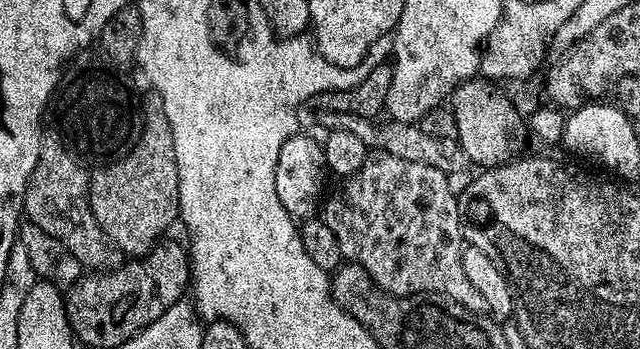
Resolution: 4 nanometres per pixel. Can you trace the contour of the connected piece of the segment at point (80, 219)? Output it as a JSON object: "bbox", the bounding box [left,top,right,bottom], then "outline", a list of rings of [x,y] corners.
{"bbox":[22,144,124,270],"outline":[[[43,144],[38,152],[38,162],[28,179],[22,200],[25,220],[36,227],[44,227],[52,239],[60,239],[60,243],[64,243],[64,247],[76,255],[83,270],[116,269],[123,264],[124,254],[106,238],[100,223],[96,223],[96,215],[92,215],[87,166],[70,149],[58,145]]]}

